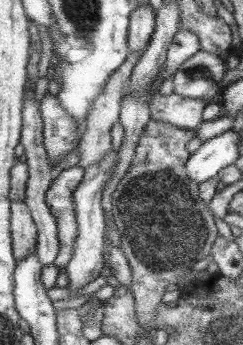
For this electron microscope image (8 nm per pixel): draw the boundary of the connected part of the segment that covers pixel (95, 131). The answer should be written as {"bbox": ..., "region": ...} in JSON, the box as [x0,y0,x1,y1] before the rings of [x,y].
{"bbox":[79,49,145,168],"region":[[[145,49],[137,51],[137,53],[130,53],[127,60],[110,75],[109,81],[106,83],[106,89],[94,100],[93,106],[89,111],[88,122],[83,127],[86,130],[79,142],[79,148],[81,149],[80,166],[89,168],[96,165],[112,149],[112,135],[110,135],[110,131],[112,131],[112,127],[116,123],[121,121],[122,101],[125,98],[124,88],[128,86],[128,82],[132,78],[133,69],[144,52]]]}

